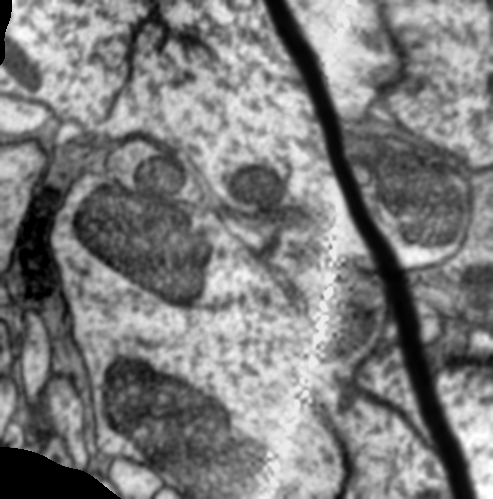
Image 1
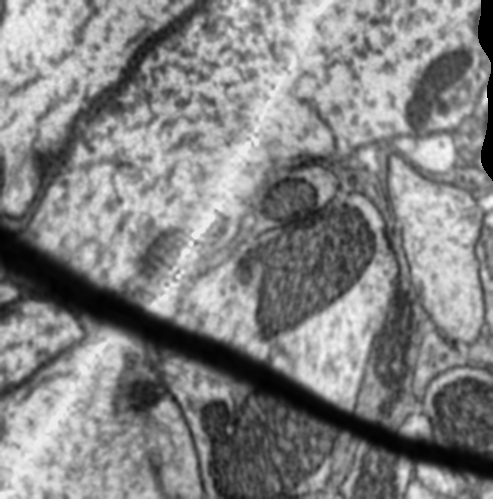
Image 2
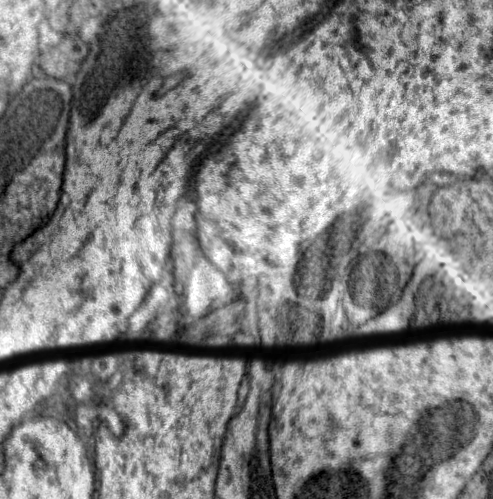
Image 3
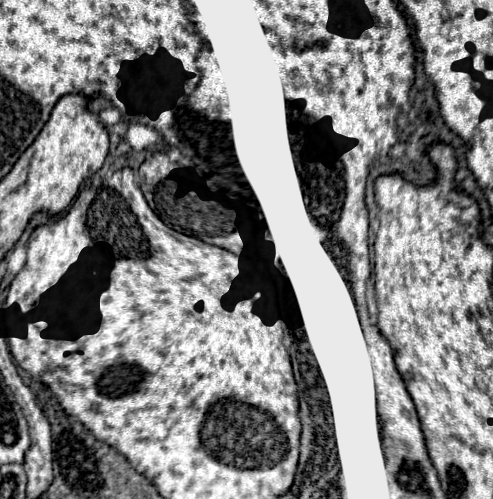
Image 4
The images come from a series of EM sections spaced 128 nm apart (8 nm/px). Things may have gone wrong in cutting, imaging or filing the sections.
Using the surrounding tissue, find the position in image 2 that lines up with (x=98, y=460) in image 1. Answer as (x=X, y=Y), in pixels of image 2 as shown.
(x=332, y=495)

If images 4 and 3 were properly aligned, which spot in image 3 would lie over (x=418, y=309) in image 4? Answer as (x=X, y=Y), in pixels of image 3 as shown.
(x=195, y=379)

